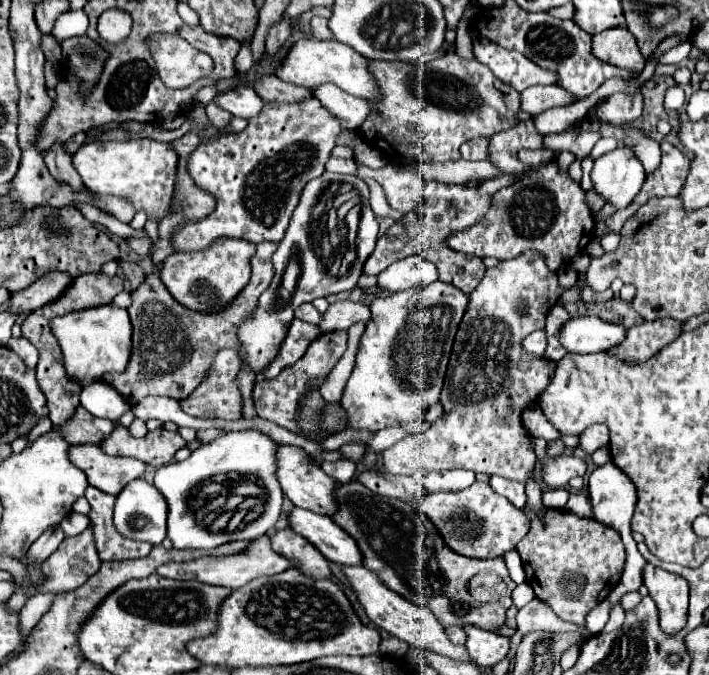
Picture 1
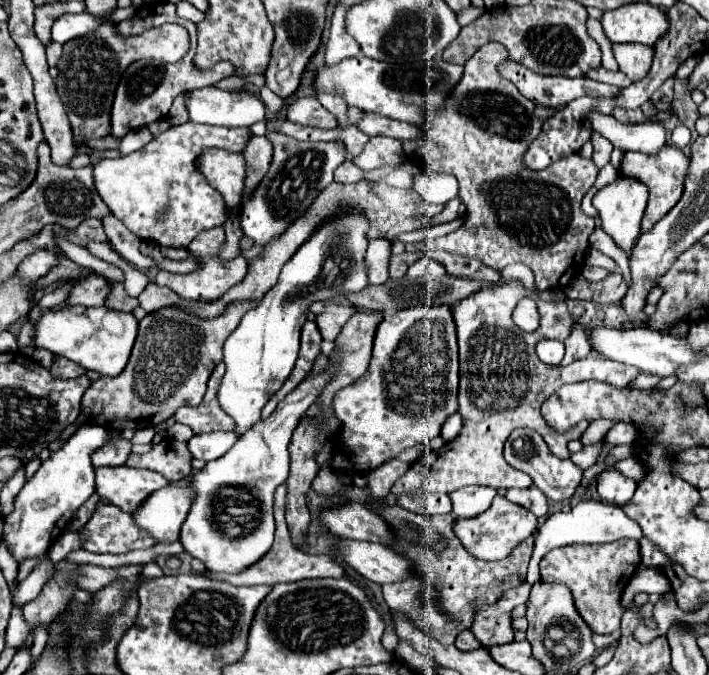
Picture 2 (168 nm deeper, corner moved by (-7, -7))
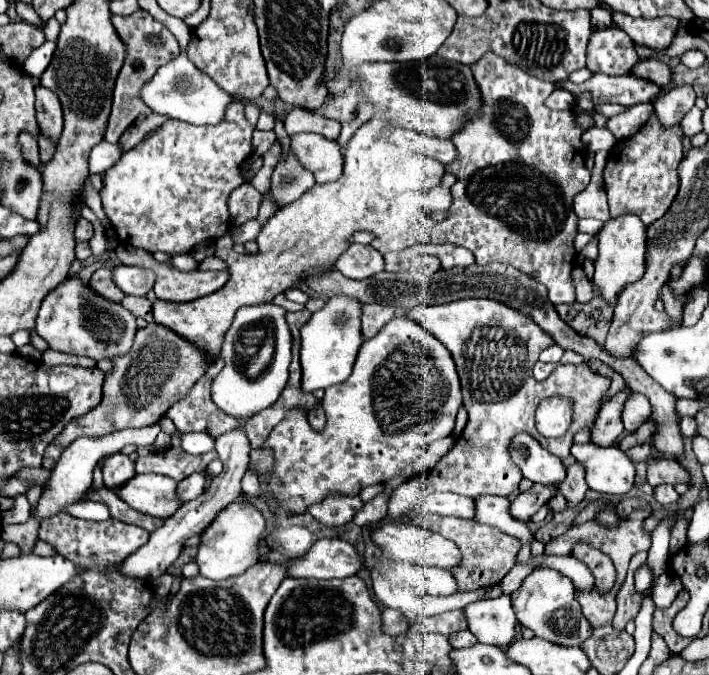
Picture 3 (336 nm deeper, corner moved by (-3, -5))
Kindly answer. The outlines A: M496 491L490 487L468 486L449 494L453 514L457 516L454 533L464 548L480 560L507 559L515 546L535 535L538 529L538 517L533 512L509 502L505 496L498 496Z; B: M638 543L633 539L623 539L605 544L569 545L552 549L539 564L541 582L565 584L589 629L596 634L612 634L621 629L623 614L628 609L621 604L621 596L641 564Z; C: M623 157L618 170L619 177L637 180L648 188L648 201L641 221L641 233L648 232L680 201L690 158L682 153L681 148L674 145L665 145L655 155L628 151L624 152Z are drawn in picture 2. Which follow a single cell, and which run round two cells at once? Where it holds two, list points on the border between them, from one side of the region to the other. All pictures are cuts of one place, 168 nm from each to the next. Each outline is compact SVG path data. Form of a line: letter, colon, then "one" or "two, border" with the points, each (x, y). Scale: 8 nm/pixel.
A: two, border (497, 494), (484, 511), (475, 516), (457, 519)
B: one
C: one

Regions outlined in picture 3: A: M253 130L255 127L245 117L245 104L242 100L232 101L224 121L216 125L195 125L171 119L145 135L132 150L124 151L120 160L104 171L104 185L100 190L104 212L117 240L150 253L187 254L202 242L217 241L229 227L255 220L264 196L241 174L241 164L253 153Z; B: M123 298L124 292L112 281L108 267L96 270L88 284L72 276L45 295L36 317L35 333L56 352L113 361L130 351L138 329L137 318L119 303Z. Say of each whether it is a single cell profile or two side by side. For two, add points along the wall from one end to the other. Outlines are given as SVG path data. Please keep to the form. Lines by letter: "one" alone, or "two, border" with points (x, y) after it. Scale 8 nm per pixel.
A: two, border (245, 181), (228, 196), (229, 223), (231, 225)
B: two, border (86, 285), (102, 297), (118, 303)

